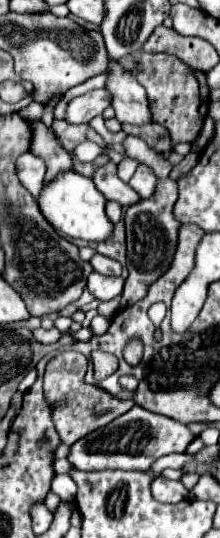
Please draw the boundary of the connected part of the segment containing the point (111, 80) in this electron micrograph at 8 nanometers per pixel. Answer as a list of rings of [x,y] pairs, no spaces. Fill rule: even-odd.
[[[109,59],[107,67],[107,83],[105,89],[111,93],[111,107],[115,109],[115,117],[121,123],[143,125],[151,121],[151,113],[147,107],[147,95],[137,79],[129,73],[129,69],[113,59]]]

